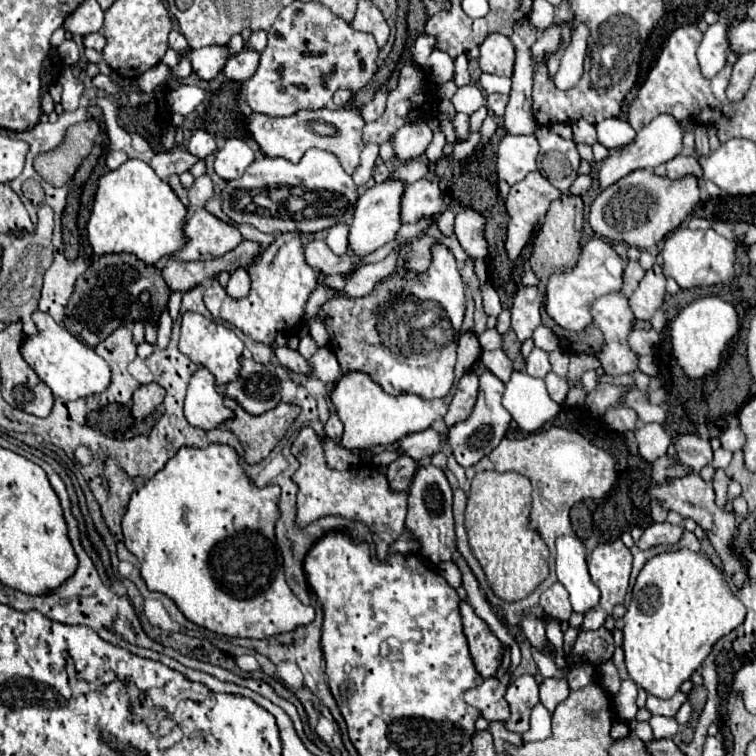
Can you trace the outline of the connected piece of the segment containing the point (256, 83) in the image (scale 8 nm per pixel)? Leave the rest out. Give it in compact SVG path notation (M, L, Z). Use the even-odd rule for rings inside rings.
M293 2L281 10L269 30L269 44L261 52L261 64L247 80L247 104L253 112L267 116L291 116L299 110L325 108L337 88L359 92L373 78L377 52L371 34L357 32L341 18L333 18L325 6Z

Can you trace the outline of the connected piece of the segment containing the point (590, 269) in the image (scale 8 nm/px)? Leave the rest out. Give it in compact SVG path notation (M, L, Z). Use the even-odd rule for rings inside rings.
M593 238L587 244L583 244L581 248L581 258L577 262L577 266L571 272L563 272L563 274L553 274L553 278L549 278L547 284L547 300L545 300L545 308L547 314L565 330L573 330L573 332L581 332L587 330L589 326L593 326L593 316L591 316L591 304L611 292L619 292L623 286L623 272L625 272L625 260L617 256L617 252L613 250L611 244L607 244L601 238ZM613 256L613 272L607 268L607 258Z

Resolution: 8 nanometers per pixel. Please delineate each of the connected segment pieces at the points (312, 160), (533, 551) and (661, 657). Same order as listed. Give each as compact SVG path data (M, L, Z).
M311 148L303 154L299 164L293 164L285 158L263 158L255 160L249 170L237 178L227 182L227 186L221 192L223 212L235 222L235 224L251 224L261 232L281 234L281 232L319 232L327 230L337 222L351 222L357 202L357 184L353 182L351 174L347 174L339 158L333 152L325 152L319 148Z
M479 472L469 490L465 528L473 556L483 566L493 592L505 602L529 596L549 576L549 550L529 526L531 482L517 472Z
M681 548L681 550L657 554L645 562L645 566L641 568L635 580L631 604L623 620L625 620L623 650L625 650L625 666L629 676L645 692L657 698L671 698L679 690L679 686L685 680L689 680L691 674L709 656L715 642L743 624L745 606L731 592L723 572L705 554L693 552L689 548Z

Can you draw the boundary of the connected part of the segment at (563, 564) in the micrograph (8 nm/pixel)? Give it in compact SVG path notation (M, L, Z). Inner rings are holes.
M577 536L557 538L557 578L569 592L575 612L585 614L599 602L601 592L589 576L587 550Z

